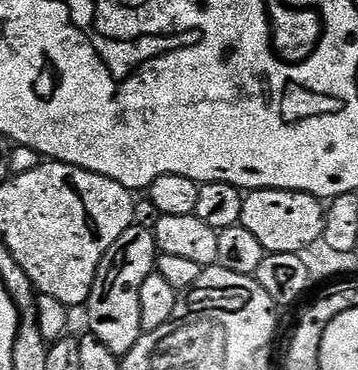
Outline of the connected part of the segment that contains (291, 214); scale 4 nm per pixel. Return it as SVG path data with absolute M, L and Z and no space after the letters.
M251 189L242 198L240 224L256 235L267 253L305 254L309 245L318 245L324 231L326 211L323 202L310 193L294 193L291 189Z

